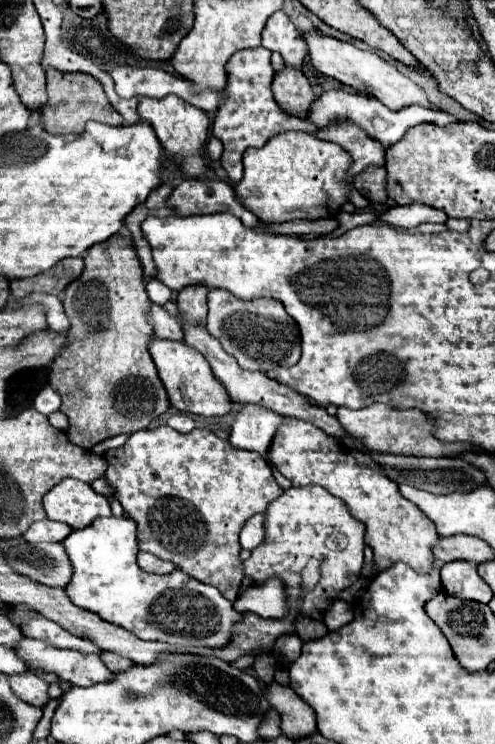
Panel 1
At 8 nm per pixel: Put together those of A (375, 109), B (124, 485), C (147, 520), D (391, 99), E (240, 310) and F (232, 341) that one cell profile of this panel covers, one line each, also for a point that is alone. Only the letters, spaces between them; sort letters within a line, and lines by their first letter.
A
B C
D
E F

